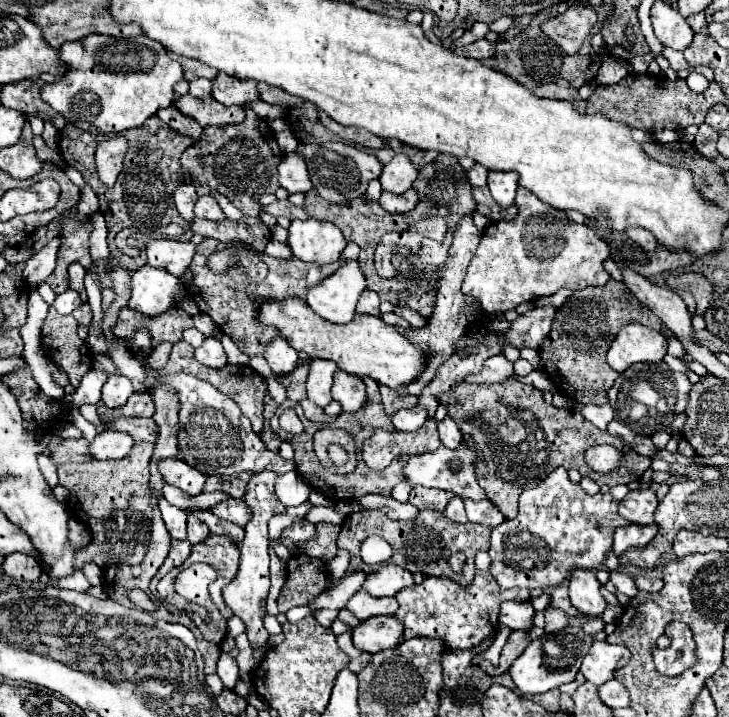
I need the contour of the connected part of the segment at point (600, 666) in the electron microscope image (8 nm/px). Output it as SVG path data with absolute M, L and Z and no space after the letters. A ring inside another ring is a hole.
M594 642L590 654L582 660L580 672L586 680L594 682L596 686L614 678L616 670L630 662L630 650L626 646L612 646L608 642Z

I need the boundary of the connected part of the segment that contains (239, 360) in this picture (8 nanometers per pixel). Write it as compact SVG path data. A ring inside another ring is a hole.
M216 331L212 336L222 343L223 348L227 353L229 364L249 365L249 357L246 354L240 352L238 347L234 344L234 342L232 342L229 336L221 331Z

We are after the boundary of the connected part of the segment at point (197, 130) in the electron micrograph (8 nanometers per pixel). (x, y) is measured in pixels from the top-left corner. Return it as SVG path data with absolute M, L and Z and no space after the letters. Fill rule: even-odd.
M174 104L168 106L168 108L158 110L156 116L158 116L160 120L164 120L170 128L174 128L176 132L180 132L182 136L188 136L188 138L192 138L194 142L200 140L202 126L200 126L196 120L192 120L192 118L188 118L188 116L184 116L184 114L180 114Z

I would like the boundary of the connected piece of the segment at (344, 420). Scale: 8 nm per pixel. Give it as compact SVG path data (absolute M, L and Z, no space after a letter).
M366 380L366 392L368 392L368 402L362 410L354 413L342 412L332 423L332 428L346 430L358 446L376 428L394 430L390 418L384 414L384 406L382 406L382 400L380 400L380 390L378 390L378 384L374 380Z

